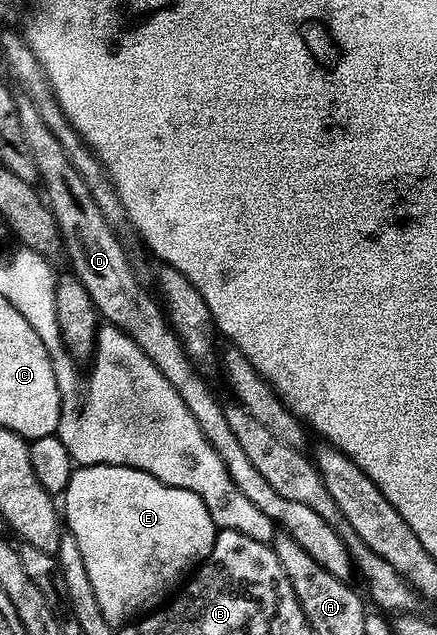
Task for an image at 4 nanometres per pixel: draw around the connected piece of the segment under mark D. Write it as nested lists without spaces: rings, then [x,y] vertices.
[[[24,95],[17,97],[17,106],[23,136],[27,138],[31,155],[35,158],[35,167],[45,203],[52,211],[55,223],[61,232],[64,256],[69,256],[69,261],[73,264],[72,276],[81,280],[83,287],[87,287],[87,295],[91,295],[98,314],[108,324],[115,326],[116,329],[122,329],[145,352],[147,359],[151,359],[151,363],[155,363],[155,367],[163,371],[163,379],[167,379],[167,383],[171,383],[171,387],[179,391],[179,399],[183,399],[183,403],[187,403],[187,411],[195,415],[195,423],[199,423],[199,431],[203,431],[207,443],[211,443],[219,459],[223,459],[227,467],[227,475],[231,475],[235,487],[239,487],[239,491],[243,491],[243,495],[247,495],[247,499],[251,499],[251,503],[255,503],[255,507],[259,507],[259,511],[263,511],[263,515],[267,515],[267,519],[271,519],[280,532],[286,533],[295,543],[299,543],[303,550],[307,551],[307,555],[315,559],[324,571],[330,572],[341,581],[352,582],[355,577],[353,557],[341,537],[316,511],[307,507],[307,503],[299,503],[295,499],[283,499],[283,495],[279,495],[279,491],[275,491],[275,487],[271,487],[271,483],[267,483],[267,479],[263,479],[263,475],[259,475],[259,471],[251,467],[247,454],[243,451],[243,447],[239,447],[231,426],[227,424],[225,405],[217,402],[217,397],[209,390],[208,383],[197,374],[198,366],[185,353],[185,348],[181,346],[181,341],[173,332],[173,327],[169,324],[162,306],[141,290],[141,285],[137,282],[132,267],[129,266],[125,249],[117,238],[118,230],[110,225],[103,211],[99,211],[91,191],[87,188],[87,183],[83,183],[79,171],[71,167],[71,159],[67,159],[67,151],[63,151],[59,139],[51,135],[51,127],[43,123],[43,118],[39,115],[39,107],[35,107],[35,103]]]

